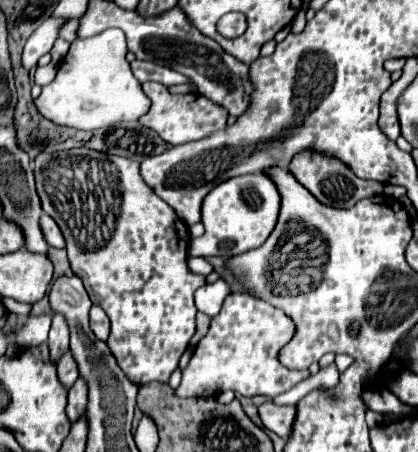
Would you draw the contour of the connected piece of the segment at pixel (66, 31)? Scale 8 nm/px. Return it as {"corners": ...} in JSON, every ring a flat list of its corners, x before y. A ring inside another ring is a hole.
{"corners":[[70,18,59,31,59,37,66,40,68,43,72,43,77,38,77,29,79,26,79,20,75,18]]}

